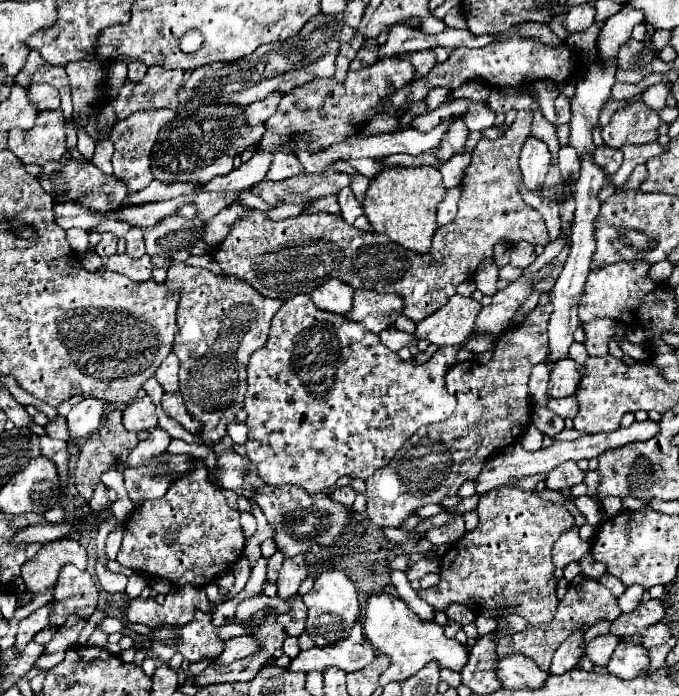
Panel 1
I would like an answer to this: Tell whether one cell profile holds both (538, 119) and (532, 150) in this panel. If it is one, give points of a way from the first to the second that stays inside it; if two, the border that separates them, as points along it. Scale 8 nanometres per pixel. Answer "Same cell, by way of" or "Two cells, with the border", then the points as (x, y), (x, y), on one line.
Two cells, with the border (529, 135), (535, 137), (535, 139), (540, 139), (541, 141), (544, 141), (548, 145), (549, 151), (551, 152), (552, 156), (552, 164)

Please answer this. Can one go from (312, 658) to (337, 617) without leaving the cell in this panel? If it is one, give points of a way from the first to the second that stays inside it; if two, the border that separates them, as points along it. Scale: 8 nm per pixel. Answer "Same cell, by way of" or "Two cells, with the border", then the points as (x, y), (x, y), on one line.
Two cells, with the border (314, 646), (326, 647), (348, 637), (355, 621), (361, 617)

